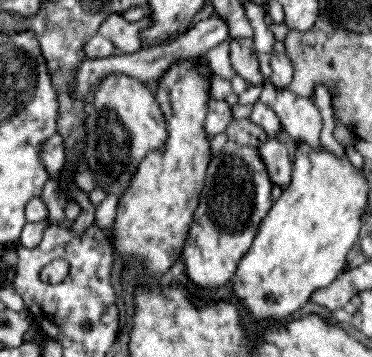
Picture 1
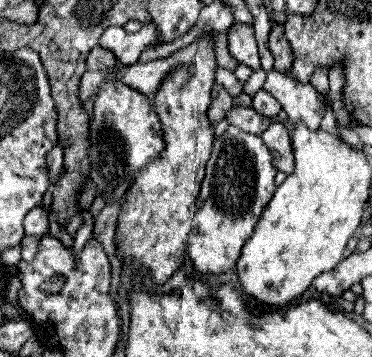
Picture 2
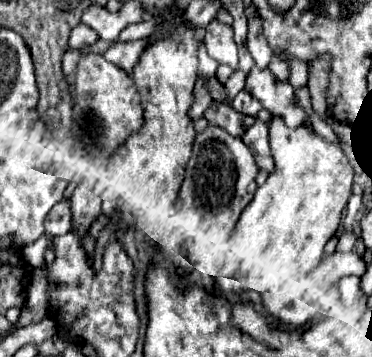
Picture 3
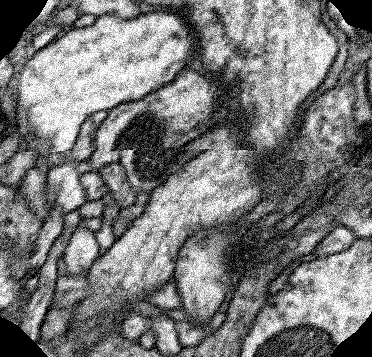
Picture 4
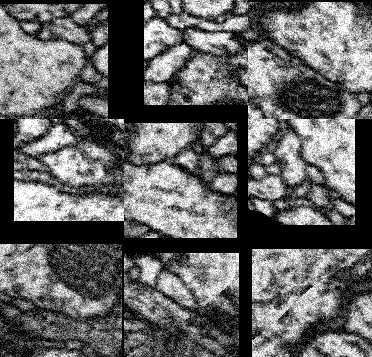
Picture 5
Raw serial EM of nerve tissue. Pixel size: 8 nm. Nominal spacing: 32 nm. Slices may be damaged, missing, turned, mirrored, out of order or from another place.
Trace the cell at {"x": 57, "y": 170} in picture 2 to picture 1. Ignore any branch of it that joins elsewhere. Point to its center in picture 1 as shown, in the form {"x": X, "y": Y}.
{"x": 53, "y": 150}

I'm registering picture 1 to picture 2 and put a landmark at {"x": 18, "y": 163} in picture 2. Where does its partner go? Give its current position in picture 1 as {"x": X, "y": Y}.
{"x": 19, "y": 151}

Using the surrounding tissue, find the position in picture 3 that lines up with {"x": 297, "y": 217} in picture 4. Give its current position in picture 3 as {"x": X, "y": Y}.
{"x": 103, "y": 215}

